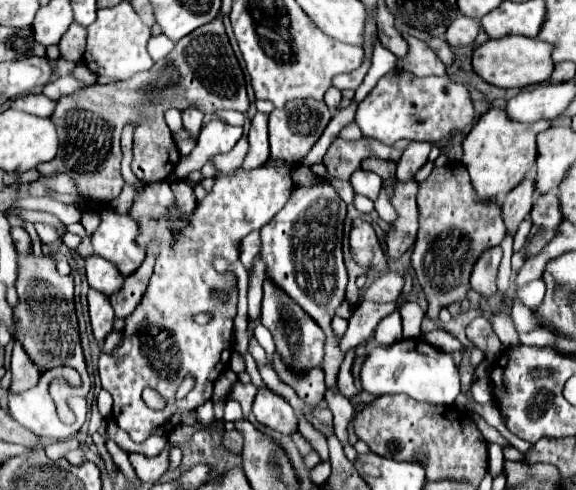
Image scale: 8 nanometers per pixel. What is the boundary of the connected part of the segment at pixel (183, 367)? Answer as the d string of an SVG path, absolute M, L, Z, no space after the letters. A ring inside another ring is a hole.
M269 161L253 171L237 169L231 175L217 177L213 191L203 203L197 203L191 215L167 215L167 207L175 203L167 181L145 185L143 195L135 197L129 213L141 225L139 245L147 247L149 241L157 237L157 241L161 241L161 253L147 293L139 307L125 319L121 347L113 355L101 353L99 357L103 389L113 397L113 419L135 443L145 441L159 427L163 427L163 433L173 431L181 423L181 415L195 411L211 397L217 377L229 367L231 329L237 313L235 273L227 271L219 275L213 269L211 259L217 255L231 261L239 259L237 241L253 229L267 225L287 203L293 187L289 165L283 161ZM215 289L233 289L231 301L227 305L217 303L213 299ZM197 313L211 313L217 319L217 325L195 325L193 315ZM187 375L195 379L195 385L185 399L177 399L175 393ZM145 387L155 387L167 399L163 411L153 411L145 405L141 399Z

